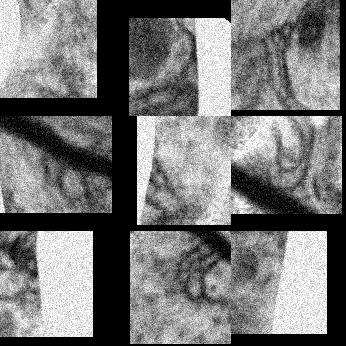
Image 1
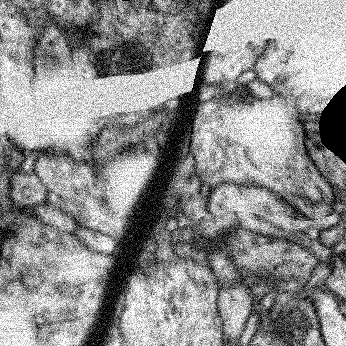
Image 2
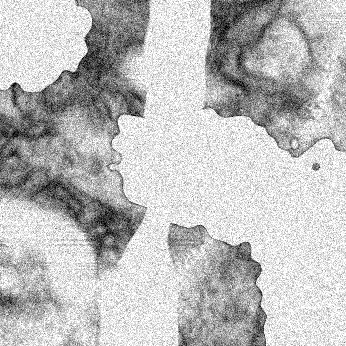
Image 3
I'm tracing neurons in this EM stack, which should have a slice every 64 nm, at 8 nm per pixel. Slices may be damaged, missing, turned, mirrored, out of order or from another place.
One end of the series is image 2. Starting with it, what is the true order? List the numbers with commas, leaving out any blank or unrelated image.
2, 3, 1

